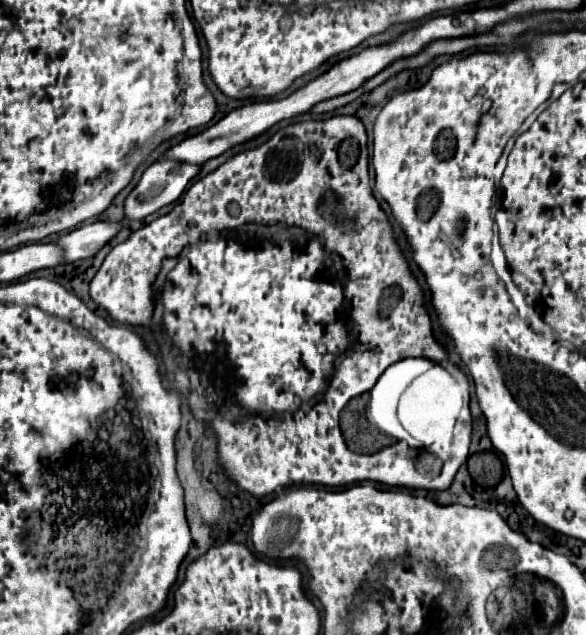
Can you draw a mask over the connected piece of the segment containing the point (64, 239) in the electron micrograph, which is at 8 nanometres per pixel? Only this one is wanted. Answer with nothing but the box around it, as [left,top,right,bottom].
[55,223,121,263]

